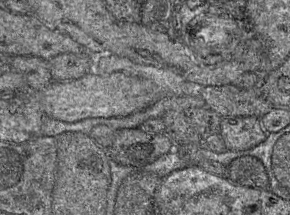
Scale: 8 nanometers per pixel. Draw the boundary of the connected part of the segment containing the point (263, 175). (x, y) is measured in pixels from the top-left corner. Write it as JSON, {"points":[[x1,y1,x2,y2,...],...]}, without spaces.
{"points":[[252,156,237,158,227,165,225,178,235,185,268,189,269,179,262,162]]}

